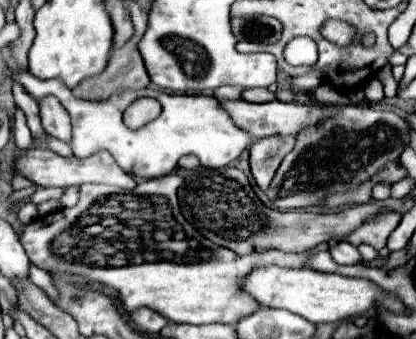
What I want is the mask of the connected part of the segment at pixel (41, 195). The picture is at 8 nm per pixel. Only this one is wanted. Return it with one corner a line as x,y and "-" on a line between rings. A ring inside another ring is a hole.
40,187
34,195
28,197
28,201
34,205
40,205
42,201
48,201
48,199
60,199
62,193
64,193
64,189
42,189

